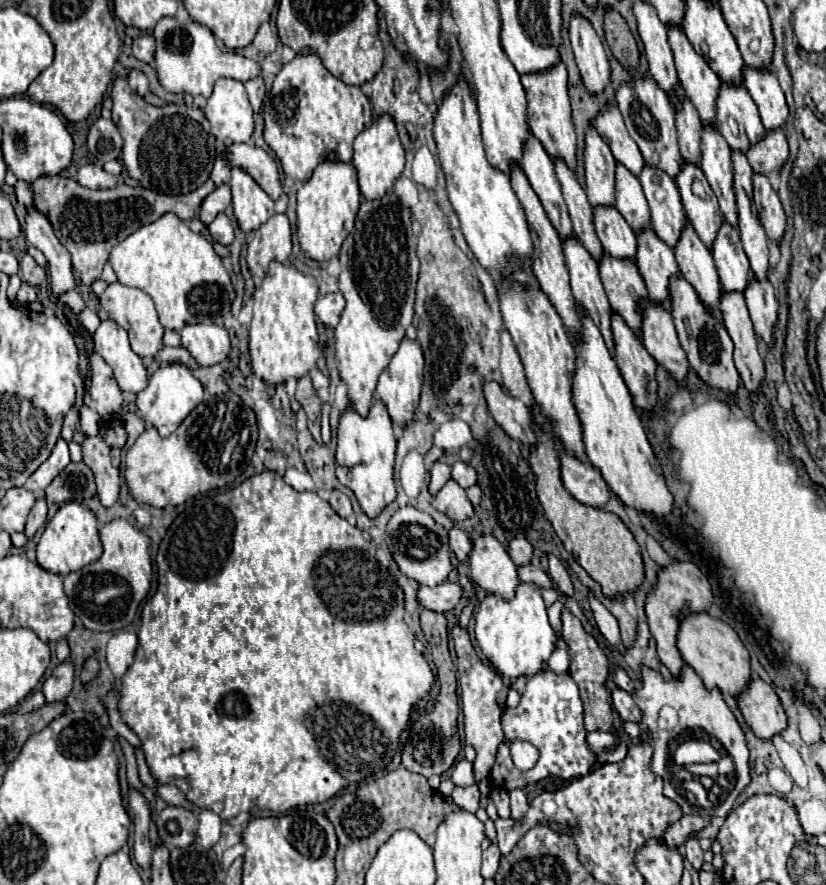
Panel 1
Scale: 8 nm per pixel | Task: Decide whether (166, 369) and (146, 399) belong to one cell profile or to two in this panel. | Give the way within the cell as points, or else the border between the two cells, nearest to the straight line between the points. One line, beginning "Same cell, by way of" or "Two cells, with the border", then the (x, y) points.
Same cell, by way of (153, 383)

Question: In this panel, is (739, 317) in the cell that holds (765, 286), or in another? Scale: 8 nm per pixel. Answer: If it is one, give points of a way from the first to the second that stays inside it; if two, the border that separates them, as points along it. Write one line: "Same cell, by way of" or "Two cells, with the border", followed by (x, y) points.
Two cells, with the border (743, 293), (756, 335), (759, 337), (759, 340), (762, 342), (762, 344)

